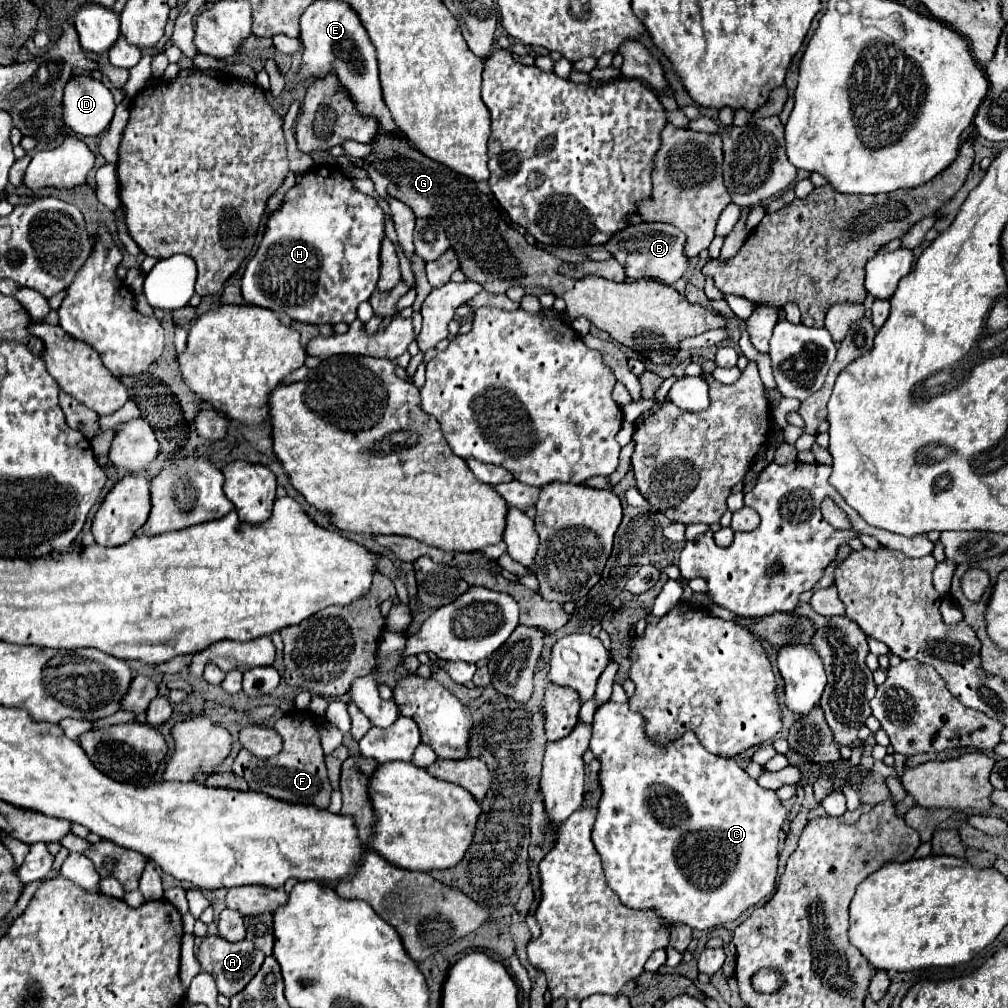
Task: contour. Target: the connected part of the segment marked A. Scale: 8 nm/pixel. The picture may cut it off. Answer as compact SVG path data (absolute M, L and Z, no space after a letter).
M206 936L206 938L202 938L200 950L198 950L198 962L200 962L202 970L206 970L208 974L214 976L218 992L232 998L234 994L244 990L244 986L260 970L262 962L264 962L264 954L260 950L256 950L250 940L228 942L228 940L222 940L220 936Z

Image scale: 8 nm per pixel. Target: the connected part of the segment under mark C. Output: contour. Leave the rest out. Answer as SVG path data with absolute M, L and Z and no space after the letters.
M606 702L596 710L594 724L592 724L590 750L602 762L602 768L600 768L602 798L598 804L596 824L592 828L592 842L602 858L606 882L618 894L622 904L626 904L628 908L656 908L670 924L688 924L690 928L696 928L696 930L712 930L720 924L736 920L748 906L758 904L762 898L766 898L774 890L776 876L778 876L778 838L780 838L782 822L786 818L786 808L782 806L774 790L762 788L754 778L750 778L744 772L744 768L740 768L740 764L734 758L722 758L722 756L710 754L698 742L694 732L686 732L682 738L678 738L676 742L668 744L662 750L644 736L644 718L636 712L630 712L628 704L616 704L616 702Z

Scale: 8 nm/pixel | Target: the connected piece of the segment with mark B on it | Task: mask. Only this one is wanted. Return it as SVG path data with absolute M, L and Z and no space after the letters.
M644 222L620 230L616 236L612 236L612 240L604 248L612 252L614 258L624 266L628 278L640 280L648 276L648 278L660 278L666 284L674 284L690 268L690 258L686 258L684 254L684 244L686 236L682 236L678 228L662 222L648 222L648 224Z

